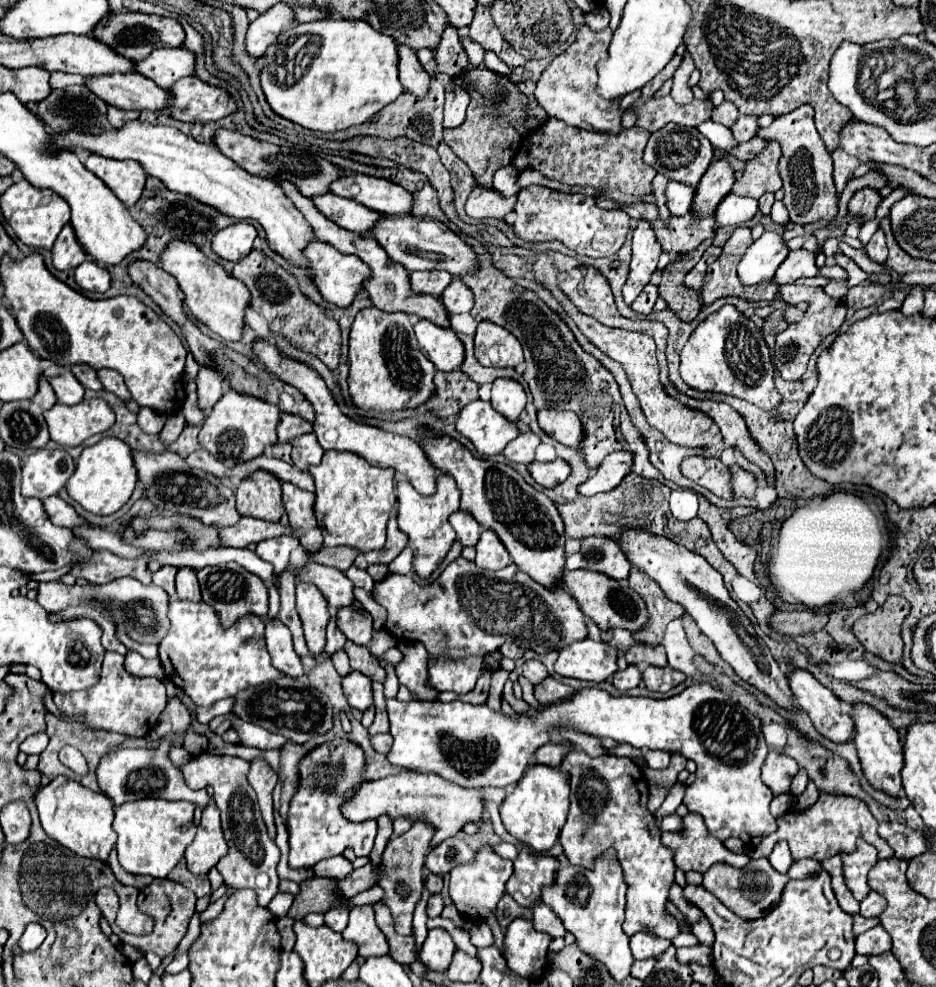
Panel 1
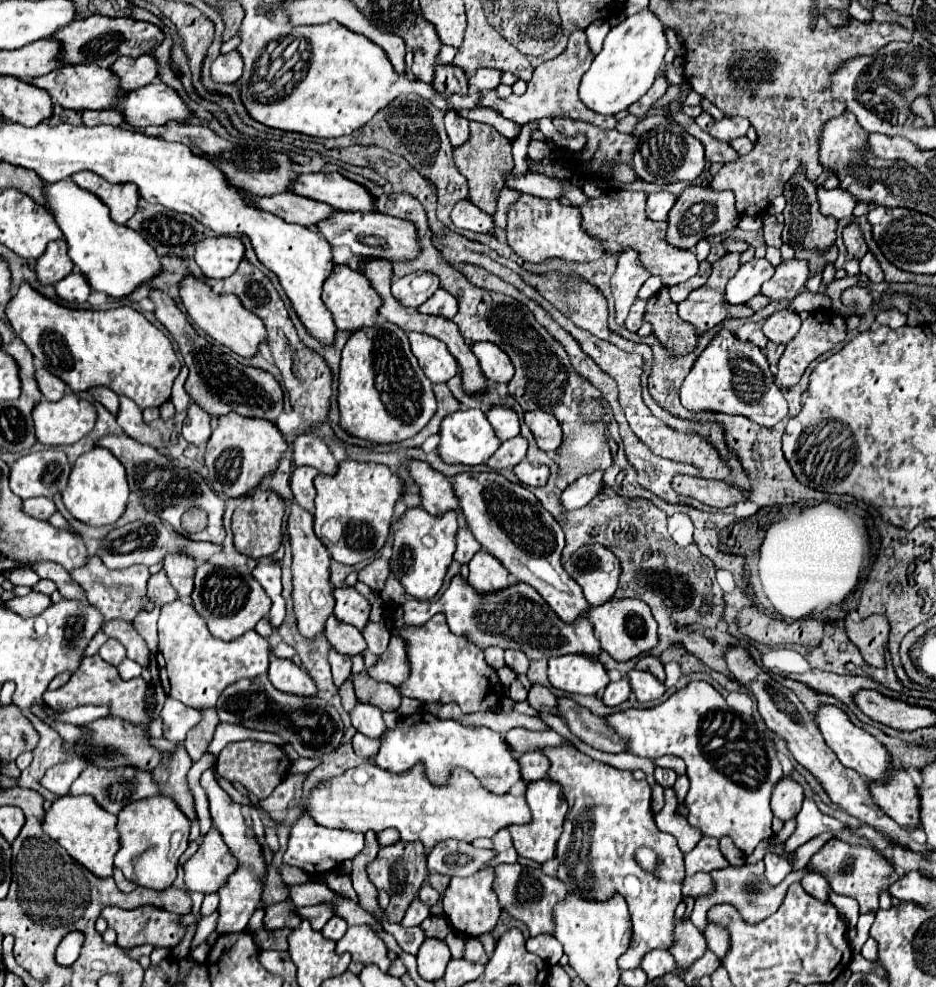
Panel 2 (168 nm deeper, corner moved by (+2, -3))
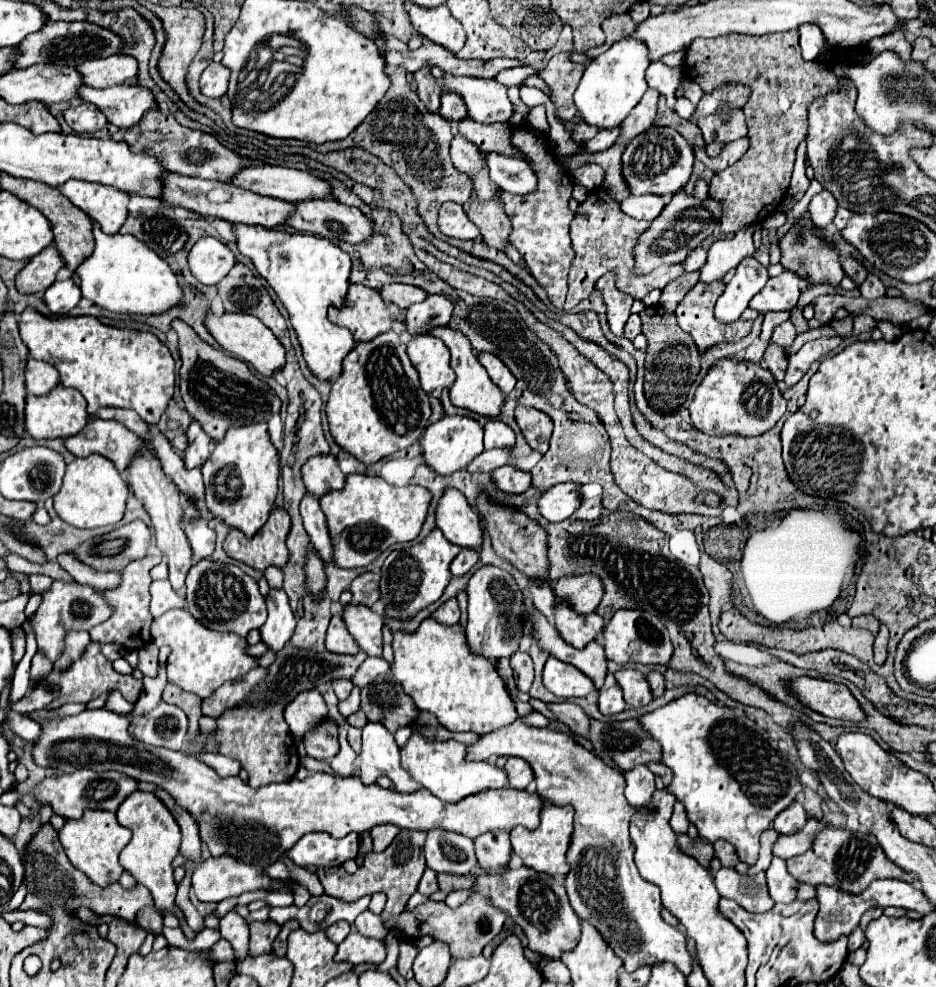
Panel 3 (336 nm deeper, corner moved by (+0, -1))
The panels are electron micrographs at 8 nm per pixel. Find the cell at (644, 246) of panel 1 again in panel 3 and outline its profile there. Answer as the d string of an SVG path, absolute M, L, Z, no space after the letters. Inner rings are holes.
M606 273L604 277L600 277L600 281L596 283L596 287L602 291L602 297L608 305L608 323L614 335L622 335L624 323L630 317L630 307L632 307L632 297L628 297L628 293L620 293L620 289L616 289L616 273Z

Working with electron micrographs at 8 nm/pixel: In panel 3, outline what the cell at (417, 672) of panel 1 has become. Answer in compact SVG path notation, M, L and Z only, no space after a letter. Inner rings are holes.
M368 657L356 671L356 675L352 677L352 683L358 687L364 687L368 683L372 683L378 675L386 675L390 669L390 663L384 661L382 657Z

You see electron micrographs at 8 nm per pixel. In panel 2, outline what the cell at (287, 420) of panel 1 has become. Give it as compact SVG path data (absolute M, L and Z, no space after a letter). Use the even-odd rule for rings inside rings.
M302 435L294 441L294 461L298 467L308 465L322 475L336 475L338 471L338 461L332 457L326 443L314 435Z

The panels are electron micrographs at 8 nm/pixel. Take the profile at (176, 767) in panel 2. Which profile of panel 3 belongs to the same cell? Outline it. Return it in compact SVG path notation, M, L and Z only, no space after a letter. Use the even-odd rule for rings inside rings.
M140 783L140 789L142 789L142 791L152 791L152 793L156 793L156 795L160 797L160 801L164 801L164 803L170 807L170 813L174 815L176 823L178 823L180 829L182 829L182 847L180 847L182 855L184 855L186 859L194 859L196 863L200 863L200 861L202 861L202 857L200 857L200 831L198 831L198 825L192 821L192 815L188 815L186 809L180 809L180 807L168 797L168 793L166 793L164 789L160 789L160 787L152 785L152 783L144 783L144 785Z

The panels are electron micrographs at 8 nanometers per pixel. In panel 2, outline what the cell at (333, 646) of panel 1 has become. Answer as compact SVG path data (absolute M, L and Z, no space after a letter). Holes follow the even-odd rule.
M330 649L330 665L332 665L334 685L340 687L340 685L350 677L352 661L350 661L348 655L338 655L338 653L334 653L334 649Z

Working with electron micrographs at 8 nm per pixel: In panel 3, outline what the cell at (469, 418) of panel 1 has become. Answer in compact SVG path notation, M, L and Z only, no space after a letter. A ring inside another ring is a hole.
M446 415L440 421L432 423L422 437L422 453L426 457L426 465L440 475L452 475L454 471L466 469L466 465L470 465L474 457L478 457L484 451L482 437L484 427L474 417Z

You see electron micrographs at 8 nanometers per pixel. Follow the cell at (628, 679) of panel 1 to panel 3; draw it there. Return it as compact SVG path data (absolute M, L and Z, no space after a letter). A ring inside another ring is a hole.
M614 685L610 689L602 689L600 691L600 701L598 701L598 707L604 715L614 715L614 713L620 713L626 709L626 701L620 693L620 687Z

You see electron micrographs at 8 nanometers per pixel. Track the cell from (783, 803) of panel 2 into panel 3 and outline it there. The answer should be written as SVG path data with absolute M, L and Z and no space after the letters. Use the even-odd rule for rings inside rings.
M796 799L792 805L788 805L788 809L780 811L774 819L774 829L778 833L796 833L798 829L802 829L806 823L806 811L802 807L802 803Z

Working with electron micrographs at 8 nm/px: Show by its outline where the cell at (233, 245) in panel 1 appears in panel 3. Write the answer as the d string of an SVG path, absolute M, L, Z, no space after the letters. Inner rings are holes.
M204 237L192 247L188 255L188 265L192 275L200 283L216 285L236 265L236 259L234 253L222 241L214 237Z

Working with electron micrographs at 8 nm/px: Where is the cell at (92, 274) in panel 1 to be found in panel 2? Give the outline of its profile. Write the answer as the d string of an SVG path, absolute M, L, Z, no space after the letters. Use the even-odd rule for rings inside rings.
M70 273L62 281L54 285L56 295L68 303L84 303L90 295L90 287L86 287L86 279L80 277L80 273Z

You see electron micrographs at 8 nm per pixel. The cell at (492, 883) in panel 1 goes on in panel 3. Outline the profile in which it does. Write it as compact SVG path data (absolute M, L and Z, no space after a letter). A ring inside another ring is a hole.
M460 889L460 891L452 891L444 901L446 901L446 905L448 907L452 907L452 909L456 909L456 907L460 907L468 897L470 897L470 893L472 893L474 889Z

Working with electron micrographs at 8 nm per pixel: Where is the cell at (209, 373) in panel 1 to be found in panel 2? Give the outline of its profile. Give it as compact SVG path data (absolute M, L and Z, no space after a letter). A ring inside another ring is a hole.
M190 403L188 415L184 419L182 437L188 443L194 443L194 445L200 447L210 439L210 435L212 435L212 419L196 403Z

